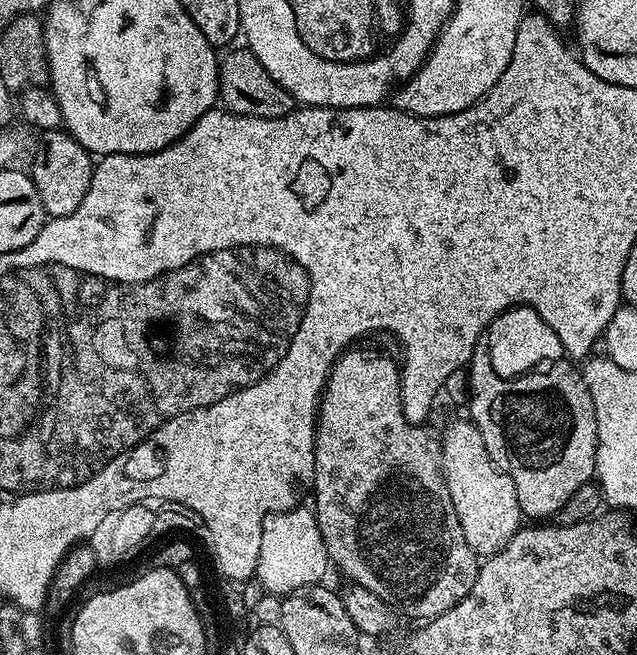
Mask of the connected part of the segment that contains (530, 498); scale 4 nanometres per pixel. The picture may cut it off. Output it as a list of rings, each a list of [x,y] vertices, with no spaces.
[[[481,342],[472,352],[472,363],[466,375],[472,387],[467,415],[482,434],[482,442],[486,442],[492,461],[514,482],[514,494],[518,494],[521,513],[525,517],[533,516],[536,522],[555,517],[556,512],[566,506],[570,494],[596,475],[598,422],[583,371],[575,363],[556,362],[543,370],[533,370],[527,375],[507,380],[494,372],[488,345]]]

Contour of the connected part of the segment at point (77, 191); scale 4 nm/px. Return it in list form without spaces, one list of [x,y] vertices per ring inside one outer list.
[[[49,128],[39,133],[36,153],[32,156],[30,175],[42,198],[42,206],[49,217],[69,216],[82,206],[86,190],[90,190],[90,178],[94,167],[93,157],[66,130]]]

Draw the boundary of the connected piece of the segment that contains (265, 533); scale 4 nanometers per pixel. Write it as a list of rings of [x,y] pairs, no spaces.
[[[301,506],[291,508],[288,512],[274,512],[266,516],[262,522],[262,546],[258,550],[258,566],[256,567],[255,579],[259,580],[265,593],[268,594],[287,594],[296,592],[299,588],[309,588],[312,584],[319,584],[325,578],[330,561],[326,542],[318,530],[315,511],[311,507]]]

